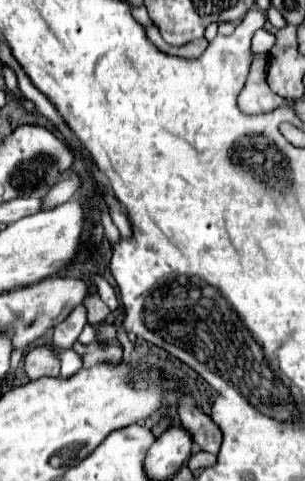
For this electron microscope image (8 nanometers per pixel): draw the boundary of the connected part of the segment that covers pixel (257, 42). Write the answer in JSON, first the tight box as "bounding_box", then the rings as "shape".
{"bounding_box":[251,30,275,52],"shape":[[[257,30],[251,44],[253,44],[251,46],[253,52],[269,52],[273,48],[273,44],[275,44],[275,36],[271,32],[267,32],[267,30]]]}

